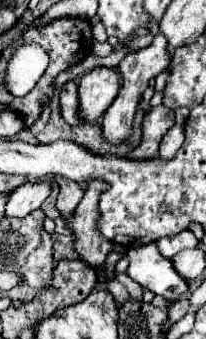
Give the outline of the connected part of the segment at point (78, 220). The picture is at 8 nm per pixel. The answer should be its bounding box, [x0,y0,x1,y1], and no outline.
[69,180,113,268]

